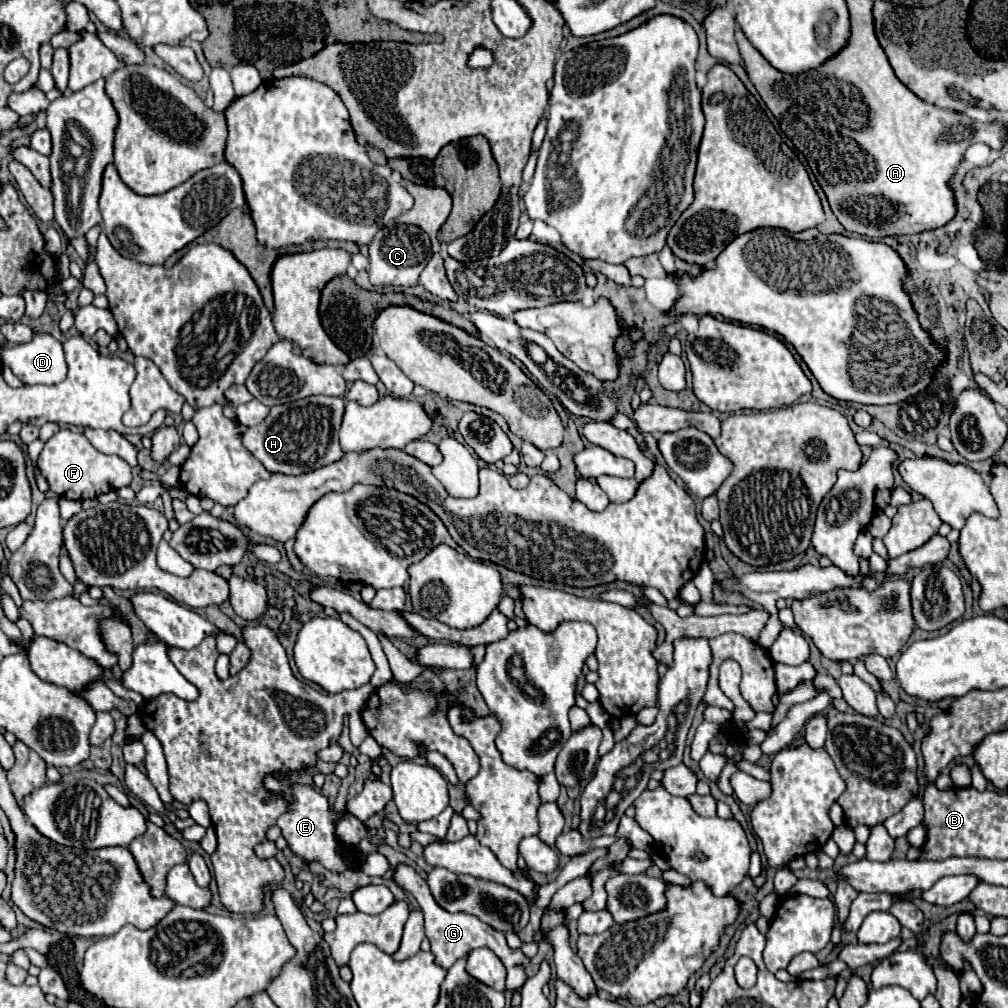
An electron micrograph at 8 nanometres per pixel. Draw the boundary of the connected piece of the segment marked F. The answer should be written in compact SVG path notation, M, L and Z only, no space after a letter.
M62 427L46 441L38 457L38 469L48 481L50 491L60 497L64 495L66 499L94 499L102 493L116 491L132 483L132 469L124 459L96 451L82 433L74 433L68 427Z

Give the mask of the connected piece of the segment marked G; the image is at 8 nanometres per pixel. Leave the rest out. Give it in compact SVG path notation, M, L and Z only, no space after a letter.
M398 865L398 867L396 867L394 881L398 883L398 887L402 887L404 891L410 891L410 893L416 897L416 901L418 901L422 913L424 913L426 937L428 937L428 941L430 941L430 945L432 945L430 951L434 953L434 961L436 961L440 967L448 969L448 967L452 967L460 957L464 957L468 951L478 949L478 947L488 947L488 949L492 949L492 951L502 959L502 963L504 963L506 969L508 969L506 989L508 989L508 991L520 989L520 967L526 967L526 965L528 965L528 959L522 955L520 949L514 951L514 949L510 949L510 947L506 945L506 937L504 937L502 931L496 931L496 929L488 927L486 923L482 923L482 921L476 919L474 915L448 913L448 911L444 911L444 909L432 899L432 893L430 893L428 883L426 883L412 867L408 867L408 865Z

